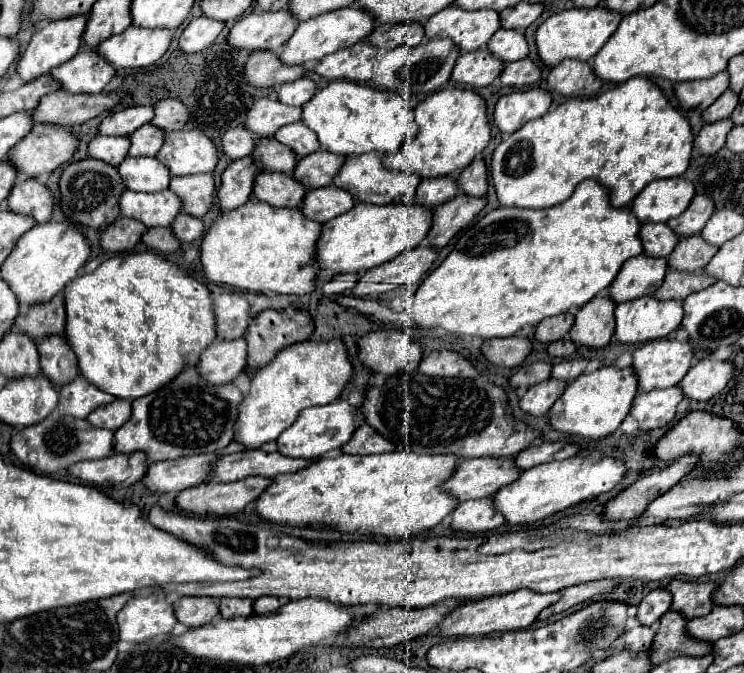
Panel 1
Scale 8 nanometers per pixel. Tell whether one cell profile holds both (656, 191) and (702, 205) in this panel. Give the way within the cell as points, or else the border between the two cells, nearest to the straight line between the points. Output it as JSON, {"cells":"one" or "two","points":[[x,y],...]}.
{"cells":"two","points":[[667,223],[669,220],[683,214],[696,195]]}

